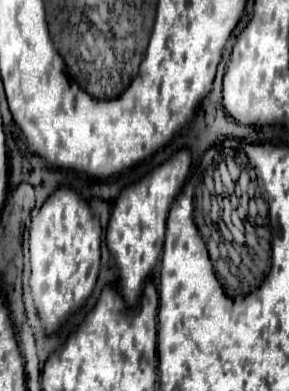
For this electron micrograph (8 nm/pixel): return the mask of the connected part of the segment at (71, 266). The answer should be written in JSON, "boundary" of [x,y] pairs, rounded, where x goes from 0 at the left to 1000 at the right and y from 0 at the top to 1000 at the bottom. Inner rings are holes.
{"boundary":[[[204,476],[142,527],[100,588],[107,742],[163,849],[190,849],[315,757],[343,701],[349,573],[280,496]]]}

